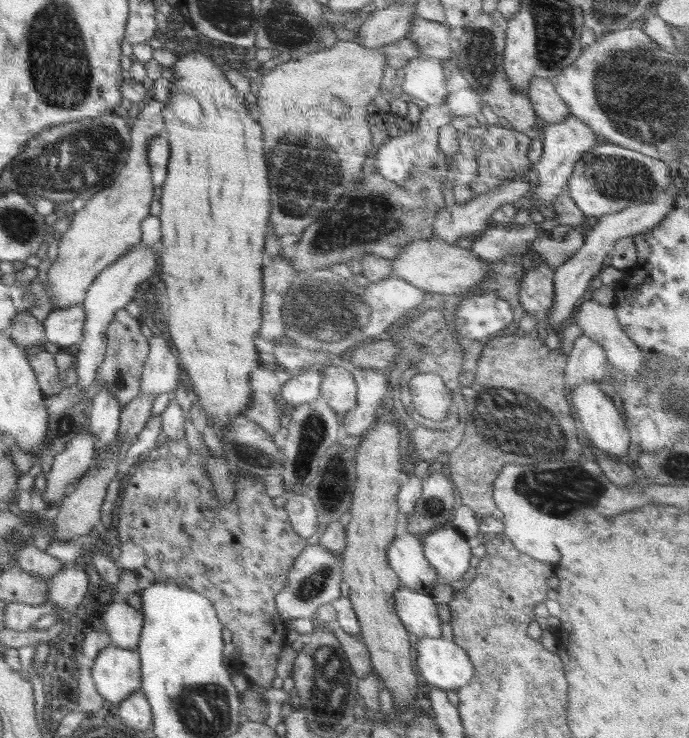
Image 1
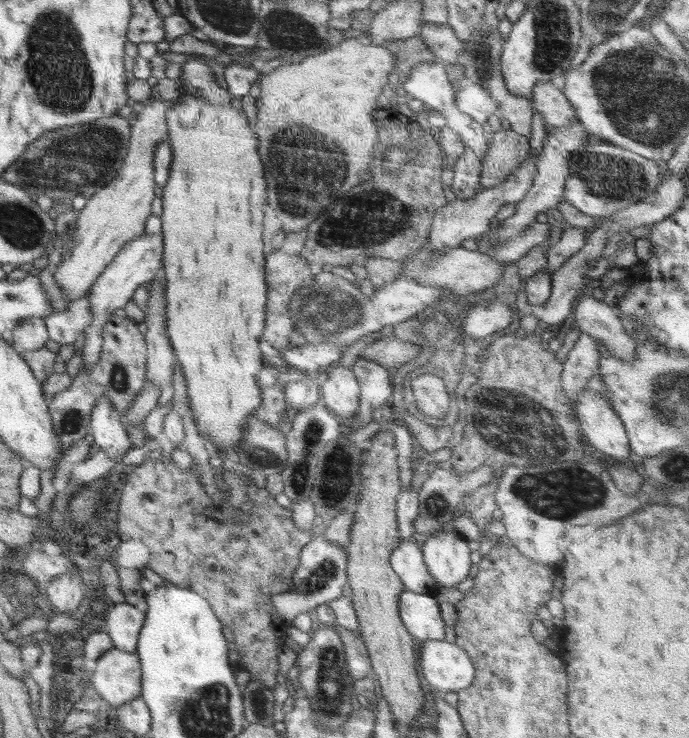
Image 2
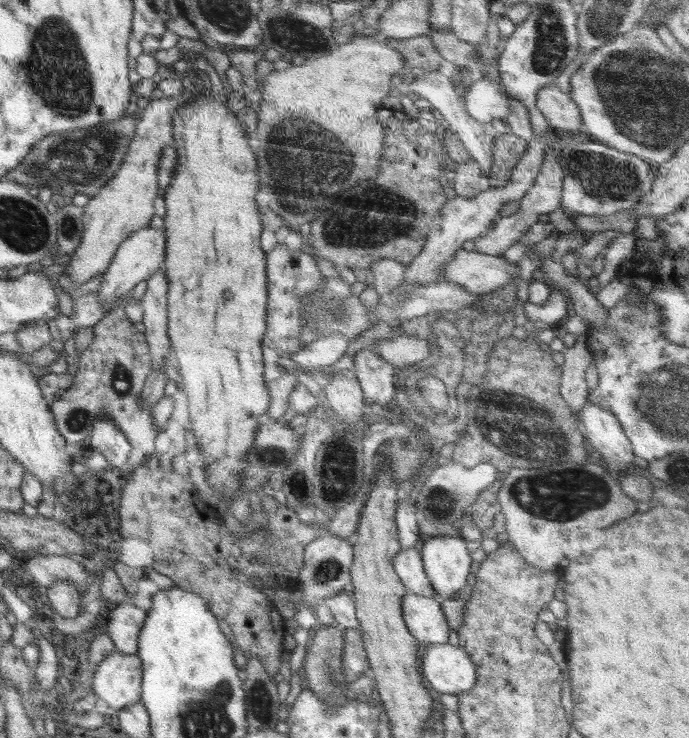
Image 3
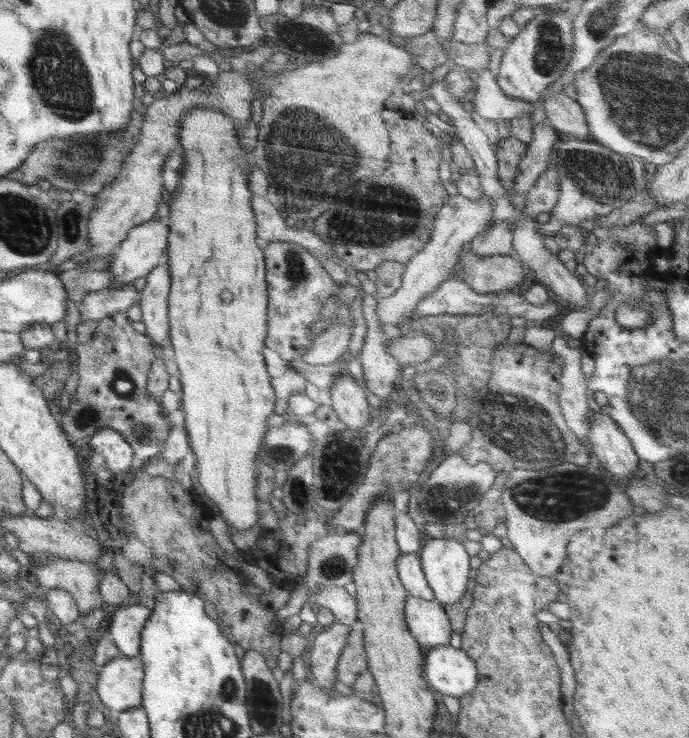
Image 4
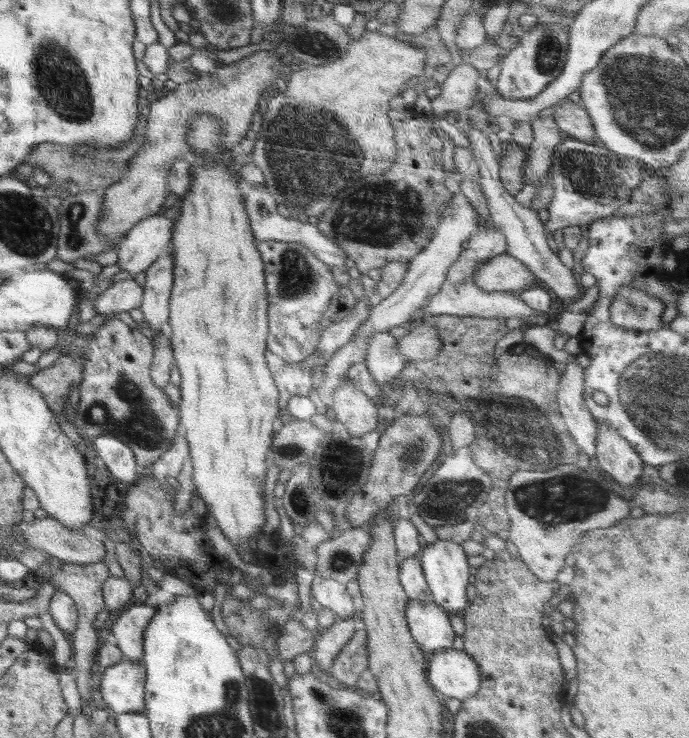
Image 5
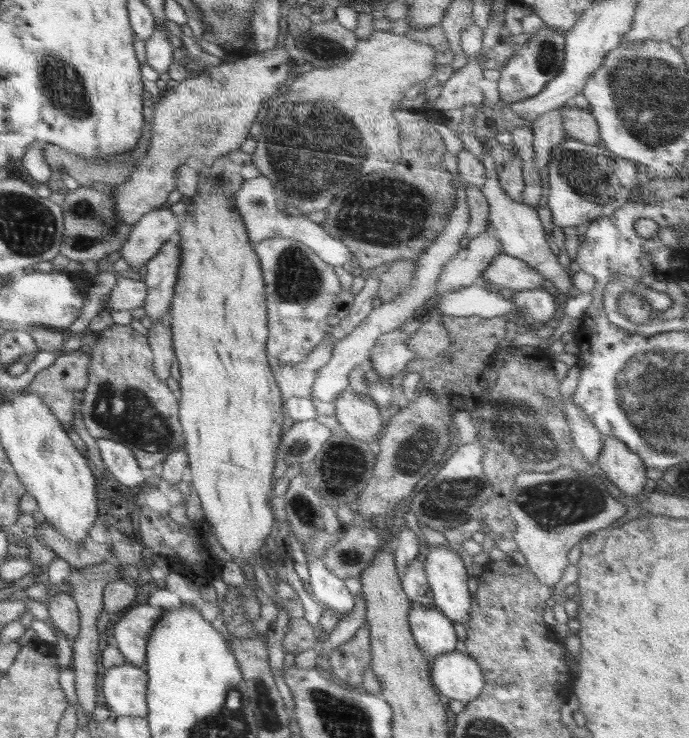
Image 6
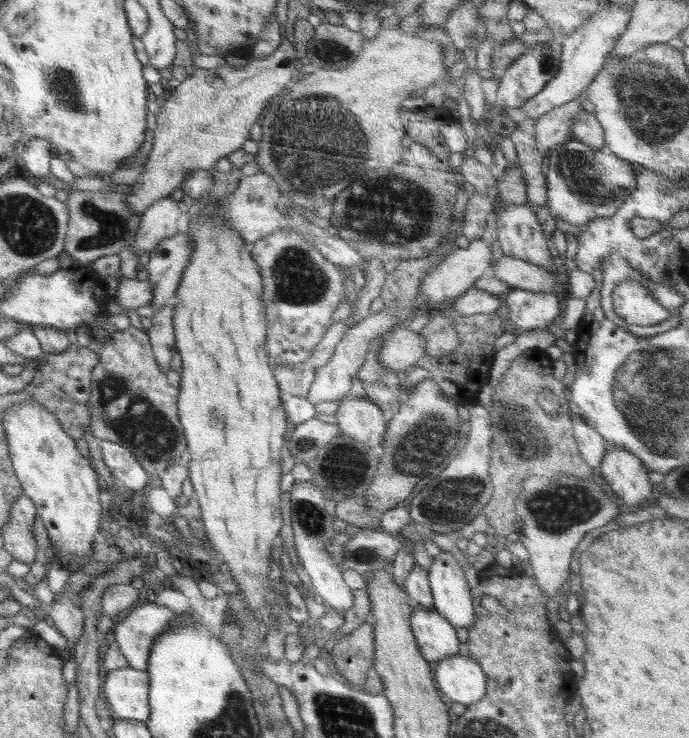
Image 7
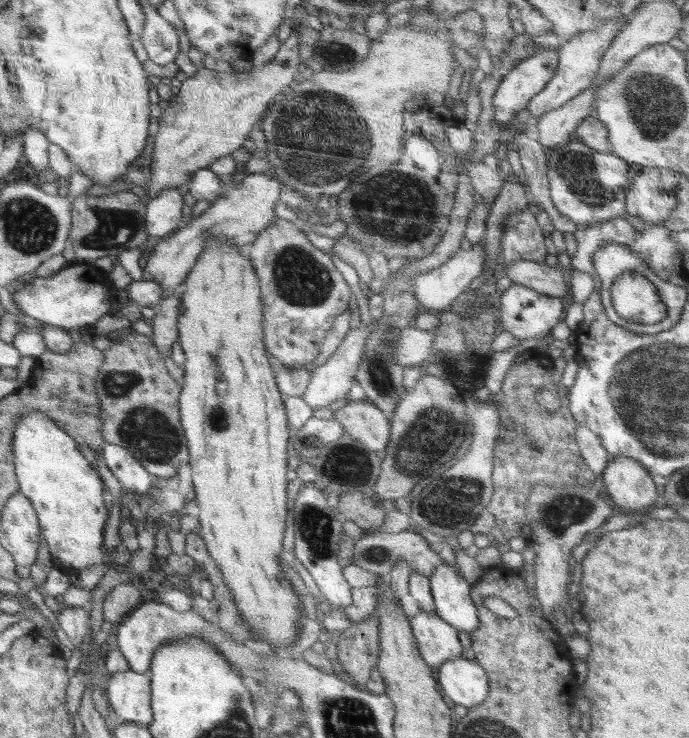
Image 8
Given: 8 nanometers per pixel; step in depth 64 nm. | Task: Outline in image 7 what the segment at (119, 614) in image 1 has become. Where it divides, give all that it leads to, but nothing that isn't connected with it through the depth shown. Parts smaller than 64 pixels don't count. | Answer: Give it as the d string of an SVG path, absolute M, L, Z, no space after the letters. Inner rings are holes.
M148 602L132 608L130 614L119 622L114 630L115 642L127 658L130 668L145 671L152 644L172 626L176 626L180 614L166 605Z

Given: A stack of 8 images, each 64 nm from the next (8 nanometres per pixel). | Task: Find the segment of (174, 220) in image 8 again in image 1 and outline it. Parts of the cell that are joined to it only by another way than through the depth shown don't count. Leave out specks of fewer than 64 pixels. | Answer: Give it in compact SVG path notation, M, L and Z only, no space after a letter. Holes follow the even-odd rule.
M142 241L135 244L135 246L121 258L118 258L111 266L102 270L101 274L95 278L86 294L83 306L86 311L86 318L84 318L83 337L80 342L80 348L77 355L78 385L82 389L88 389L96 379L96 372L103 364L106 347L107 336L106 331L110 321L114 318L115 312L124 309L130 302L134 300L137 293L138 286L148 280L157 273L158 254L161 250L161 242L152 243L147 246Z

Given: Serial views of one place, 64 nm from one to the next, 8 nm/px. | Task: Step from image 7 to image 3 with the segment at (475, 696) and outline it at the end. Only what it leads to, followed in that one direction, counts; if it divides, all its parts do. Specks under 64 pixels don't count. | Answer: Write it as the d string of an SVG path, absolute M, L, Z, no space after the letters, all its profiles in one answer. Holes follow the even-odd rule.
M450 643L426 645L425 654L420 656L421 673L434 694L455 694L466 692L476 684L476 668L467 652Z

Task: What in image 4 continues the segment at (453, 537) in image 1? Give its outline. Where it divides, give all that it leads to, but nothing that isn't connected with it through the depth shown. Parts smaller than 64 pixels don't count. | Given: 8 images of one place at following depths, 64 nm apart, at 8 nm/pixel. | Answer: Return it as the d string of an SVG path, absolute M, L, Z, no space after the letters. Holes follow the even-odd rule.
M450 538L426 540L420 556L428 586L443 607L462 600L468 586L470 556L464 544Z

